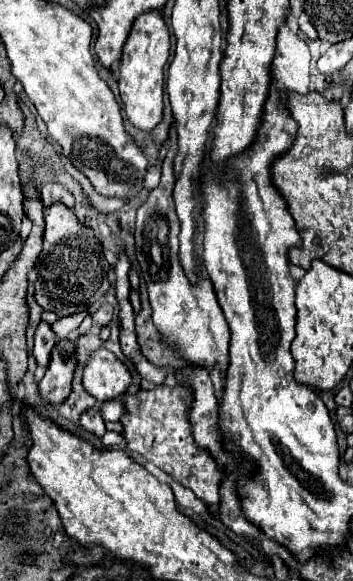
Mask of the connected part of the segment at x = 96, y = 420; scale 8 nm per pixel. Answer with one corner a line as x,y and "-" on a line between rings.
92,407
92,409
86,409
80,417
80,425
88,431
92,431
94,435
102,437
106,433
106,427
104,427
104,419
100,415
100,409
98,407

